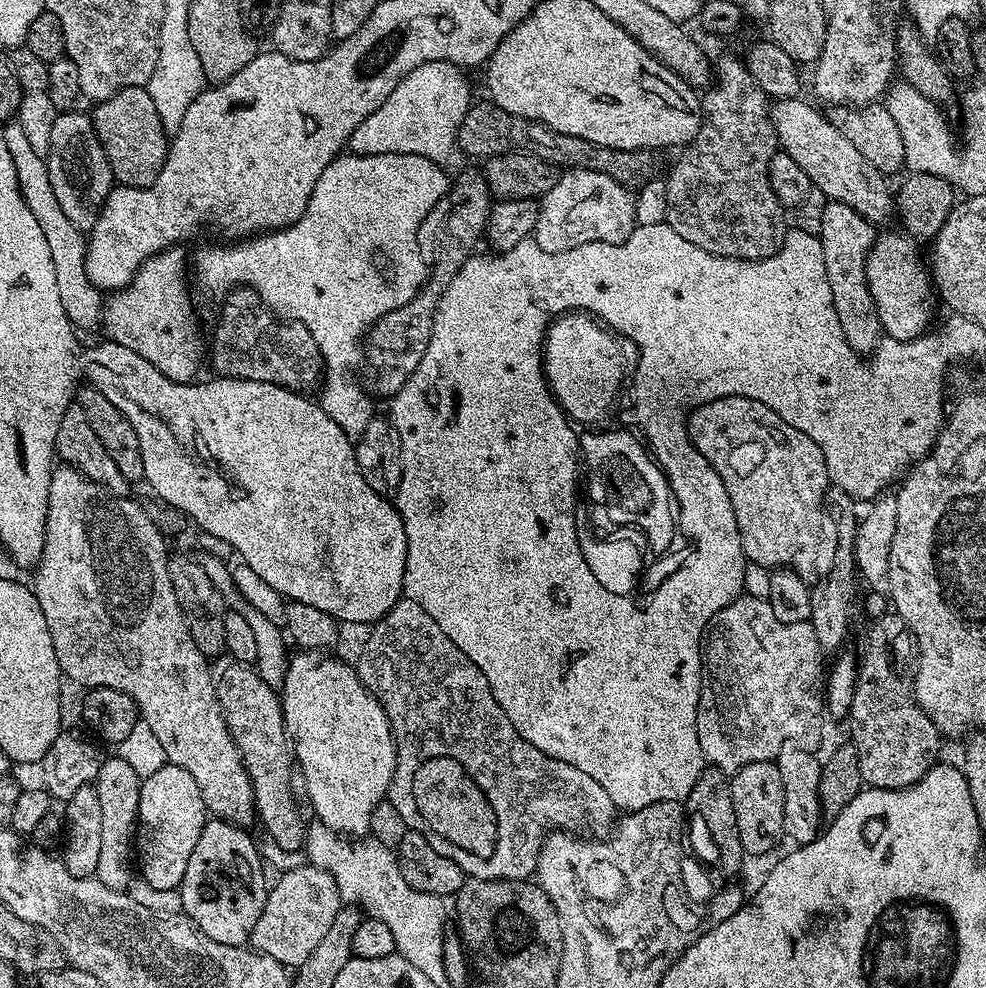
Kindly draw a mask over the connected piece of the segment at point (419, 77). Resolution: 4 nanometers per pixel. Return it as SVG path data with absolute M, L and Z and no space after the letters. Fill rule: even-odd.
M445 60L418 66L390 93L390 98L352 132L347 147L357 156L370 154L418 154L437 162L457 151L456 135L474 103L465 73Z

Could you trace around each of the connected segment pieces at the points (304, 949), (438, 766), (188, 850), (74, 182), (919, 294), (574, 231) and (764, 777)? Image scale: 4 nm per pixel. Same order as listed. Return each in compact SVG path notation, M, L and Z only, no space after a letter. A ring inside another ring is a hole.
M304 862L299 868L285 871L279 878L281 880L276 885L268 888L262 914L258 922L254 922L250 944L255 951L295 970L314 954L318 942L326 938L326 930L334 926L342 901L332 875L326 870L318 870L313 864Z
M401 598L378 623L371 625L369 632L372 633L365 638L364 649L354 660L354 667L360 681L382 706L392 727L392 737L396 739L396 769L387 799L402 814L409 829L422 834L438 854L465 868L469 877L528 880L535 873L546 833L563 829L564 820L589 820L596 828L608 828L611 824L613 827L618 809L610 794L590 774L582 774L578 766L550 758L530 746L518 734L512 720L506 718L502 706L498 706L482 670L442 634L442 626L420 604ZM467 800L484 803L492 815L492 845L488 848L488 857L471 856L464 849L464 828L472 824L464 805Z
M166 763L150 777L144 778L140 786L134 837L134 852L142 879L157 890L179 889L190 854L194 854L194 846L198 846L198 834L202 834L209 816L198 782L194 782L194 777L182 770L182 766Z
M57 112L54 127L50 134L50 150L46 157L50 186L54 186L54 198L58 198L58 206L62 206L62 214L78 226L82 233L89 233L98 222L98 214L102 214L102 206L114 187L112 167L104 153L104 144L98 142L98 134L94 130L94 122L88 112Z
M913 172L905 175L904 185L898 188L898 216L900 212L900 224L908 232L883 232L877 235L872 249L866 258L866 280L870 286L870 294L874 298L874 306L878 310L880 327L883 335L889 340L917 340L925 335L933 327L932 315L938 309L938 297L934 291L932 274L929 265L920 257L920 240L923 236L934 238L938 230L946 222L946 218L954 207L954 189L947 180L938 178L934 174L918 174Z
M585 168L565 171L539 201L540 213L534 243L547 252L564 252L567 248L577 248L583 244L620 244L630 238L632 231L638 227L636 202L633 189L619 184L606 174Z
M771 760L750 762L731 777L734 818L738 818L738 835L749 857L764 856L779 840L785 839L782 822L782 774Z

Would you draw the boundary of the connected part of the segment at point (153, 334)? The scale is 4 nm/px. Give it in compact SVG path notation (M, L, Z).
M173 246L148 258L127 287L107 299L100 323L107 341L142 355L160 373L179 384L197 379L202 357L207 357L210 346L208 337L192 320L185 250L185 247Z

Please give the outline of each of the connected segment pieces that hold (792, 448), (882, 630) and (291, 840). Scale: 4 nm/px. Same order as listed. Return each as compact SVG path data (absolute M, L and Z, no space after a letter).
M723 396L693 408L688 417L688 436L722 478L726 494L730 494L730 506L734 506L734 518L738 522L745 557L760 568L790 568L808 585L819 584L822 579L820 535L824 532L824 520L826 524L830 477L826 458L822 450L818 450L818 442L802 434L796 425L783 420L761 400L745 396Z
M888 610L883 615L875 617L871 623L873 624L872 629L868 632L868 645L864 648L864 658L862 656L858 662L859 672L857 674L856 689L854 690L853 705L849 710L846 725L852 731L850 742L858 750L858 770L862 770L865 785L870 788L885 788L886 790L897 792L900 788L909 788L911 784L918 783L941 759L940 740L942 741L942 734L936 729L934 722L930 722L930 718L922 711L920 704L916 700L914 691L914 637L912 631L908 628L907 620L903 620L894 610Z
M229 663L229 668L224 673L219 673L216 680L216 693L218 702L222 706L222 714L226 718L226 726L238 746L238 754L246 766L246 774L252 783L254 790L254 802L259 827L264 827L264 836L273 840L282 850L300 852L304 847L306 835L305 821L300 821L298 801L292 797L290 778L294 771L294 757L288 739L288 732L284 728L284 715L277 689L266 683L255 667L247 664Z

